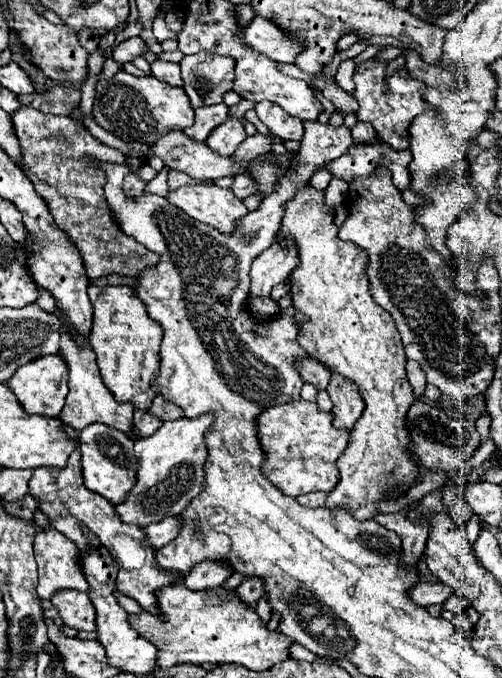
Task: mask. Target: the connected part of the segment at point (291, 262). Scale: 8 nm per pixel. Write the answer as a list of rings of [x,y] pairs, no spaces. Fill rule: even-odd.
[[[276,238],[272,246],[266,248],[260,254],[260,258],[256,258],[252,264],[250,294],[268,296],[270,290],[280,282],[286,282],[298,266],[300,266],[300,258],[296,252],[296,244],[294,242],[280,244],[280,240]]]

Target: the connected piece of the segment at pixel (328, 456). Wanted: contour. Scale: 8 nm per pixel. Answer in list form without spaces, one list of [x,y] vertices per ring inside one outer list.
[[[296,400],[264,410],[258,418],[258,436],[266,452],[264,474],[284,494],[296,498],[308,492],[332,492],[340,480],[336,460],[346,450],[350,430],[334,428],[334,414],[322,412],[316,402]]]

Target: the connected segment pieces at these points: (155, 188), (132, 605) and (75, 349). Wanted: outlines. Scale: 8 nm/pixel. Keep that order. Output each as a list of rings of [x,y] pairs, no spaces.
[[[165,165],[164,168],[156,175],[156,177],[146,184],[145,191],[157,194],[161,197],[166,197],[169,191],[167,183],[169,171],[169,167]]]
[[[116,592],[116,598],[118,598],[120,606],[122,606],[126,612],[132,612],[132,614],[138,614],[138,612],[142,612],[140,604],[138,604],[134,598],[130,598],[130,596],[124,596],[122,592]]]
[[[62,324],[62,348],[60,348],[60,356],[66,360],[68,368],[70,368],[70,394],[66,398],[66,406],[60,412],[60,420],[74,428],[74,430],[84,430],[86,426],[94,424],[94,422],[102,422],[110,428],[116,428],[120,432],[124,432],[126,436],[132,434],[132,414],[134,414],[134,406],[128,404],[120,404],[116,402],[116,398],[112,396],[112,392],[104,386],[98,364],[96,364],[96,354],[92,348],[84,346],[84,350],[80,350],[80,346],[76,346],[76,342],[72,342],[72,334],[68,334],[68,328]]]

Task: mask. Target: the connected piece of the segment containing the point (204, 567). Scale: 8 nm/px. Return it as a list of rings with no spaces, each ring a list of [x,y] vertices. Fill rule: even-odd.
[[[204,560],[198,562],[188,576],[184,578],[184,586],[190,590],[204,590],[204,588],[216,588],[226,582],[226,578],[232,574],[232,566],[218,562],[218,560]]]

